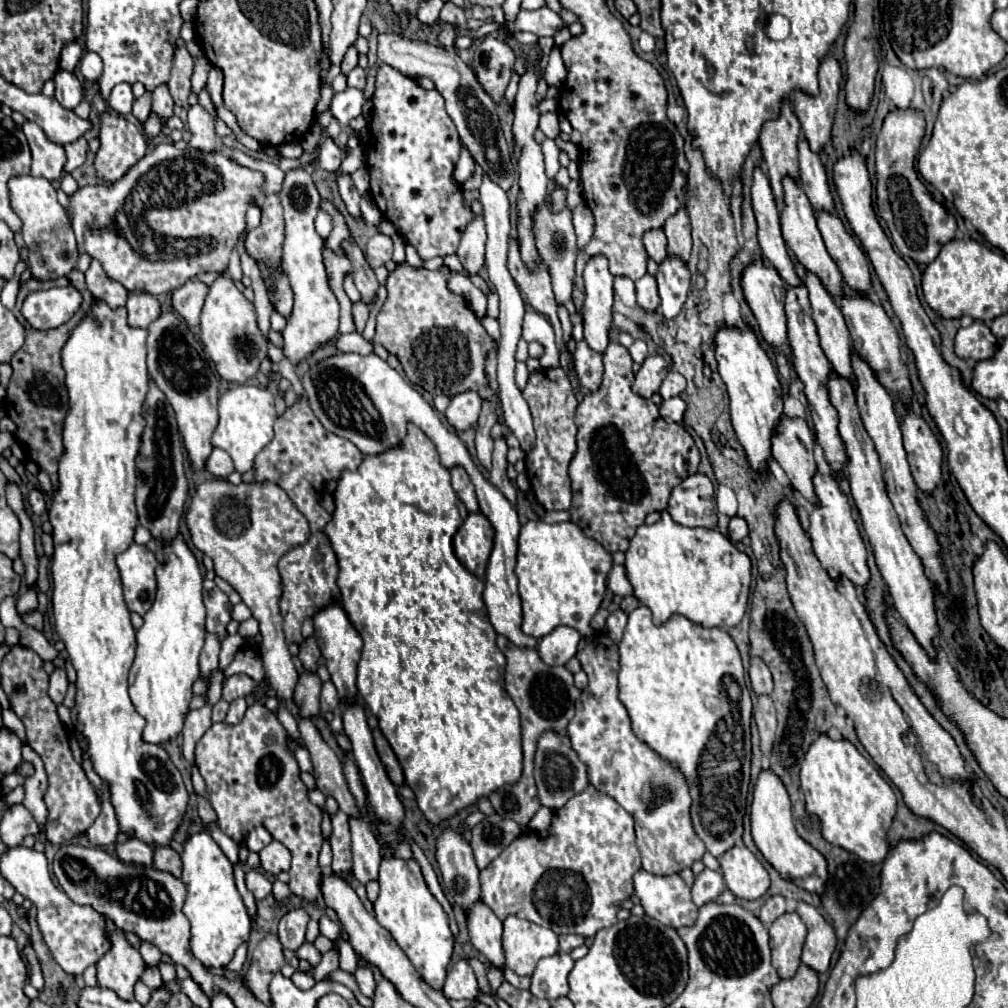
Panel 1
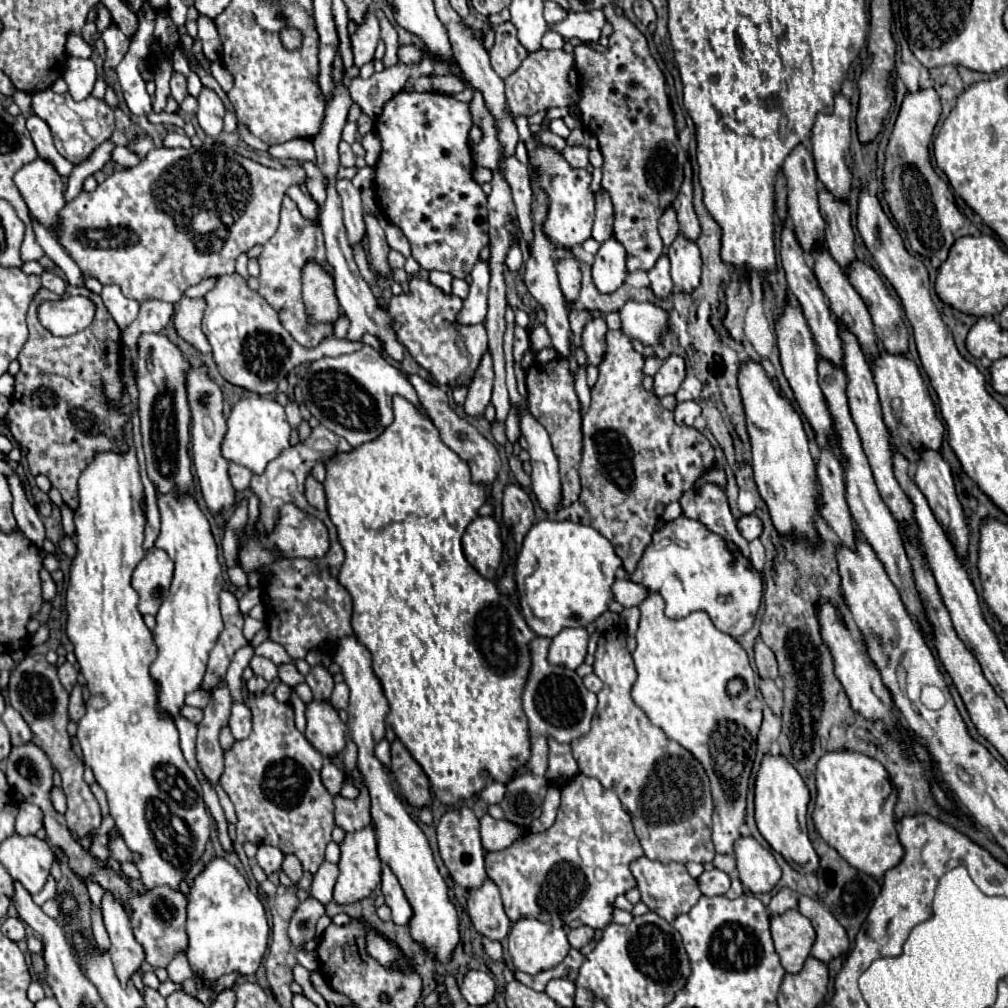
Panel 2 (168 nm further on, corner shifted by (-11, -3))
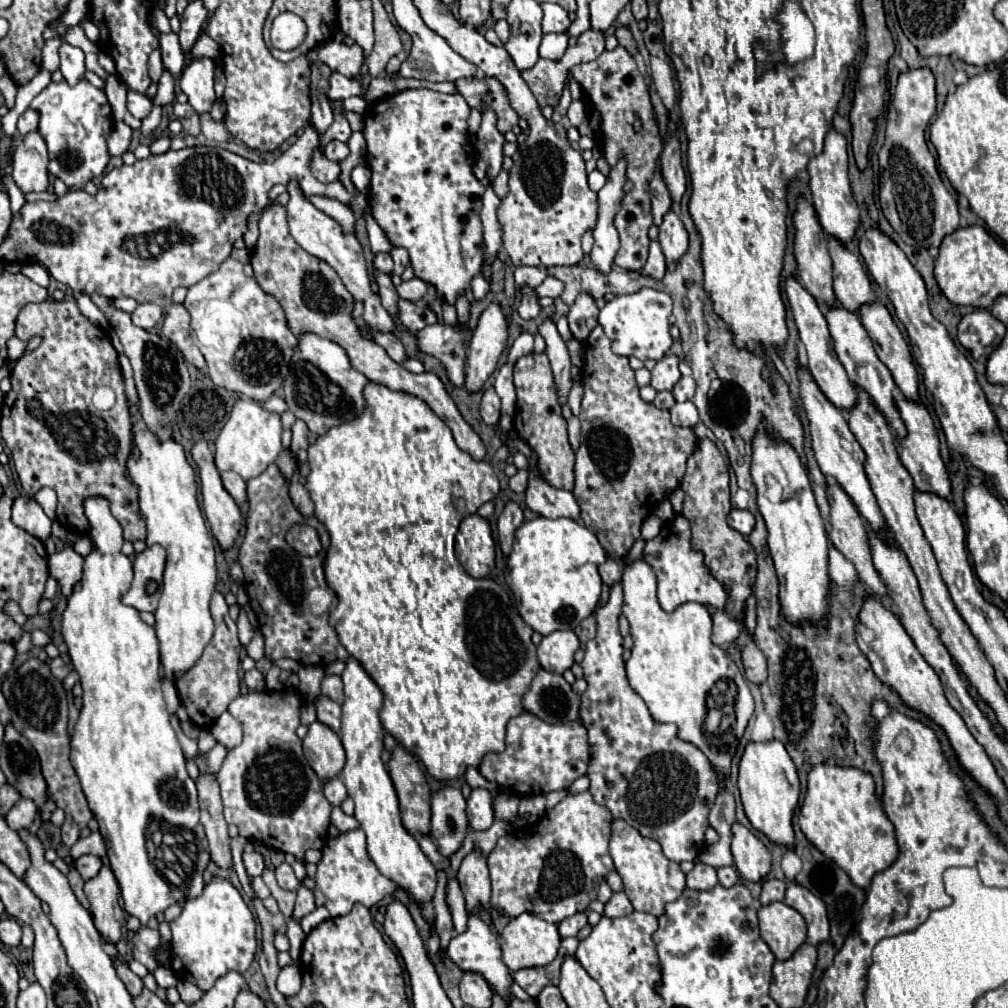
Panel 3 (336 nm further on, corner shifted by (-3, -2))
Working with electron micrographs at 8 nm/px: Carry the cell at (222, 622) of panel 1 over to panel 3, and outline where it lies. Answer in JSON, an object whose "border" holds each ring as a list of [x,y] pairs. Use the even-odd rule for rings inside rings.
{"border":[[[215,592],[211,598],[211,616],[215,622],[215,632],[201,658],[175,680],[181,704],[185,706],[191,722],[199,728],[211,728],[211,724],[227,710],[231,700],[239,696],[239,652],[241,644],[237,640],[237,624],[229,616],[229,606],[225,604],[223,594]]]}

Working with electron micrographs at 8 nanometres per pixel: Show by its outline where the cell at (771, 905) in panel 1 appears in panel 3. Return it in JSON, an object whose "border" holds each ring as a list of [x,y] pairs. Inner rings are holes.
{"border":[[[777,878],[765,880],[759,900],[761,900],[763,906],[767,906],[771,902],[777,902],[777,900],[783,900],[785,898],[785,890],[787,890],[787,884],[783,880],[777,880]]]}

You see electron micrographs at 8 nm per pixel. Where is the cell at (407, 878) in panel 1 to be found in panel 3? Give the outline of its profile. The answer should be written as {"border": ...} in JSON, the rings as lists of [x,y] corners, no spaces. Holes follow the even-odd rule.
{"border":[[[353,658],[347,660],[347,668],[341,678],[345,684],[341,742],[347,754],[347,764],[341,772],[341,778],[347,786],[349,796],[355,802],[355,818],[367,836],[367,852],[379,868],[379,872],[383,872],[383,876],[399,884],[415,904],[429,902],[435,894],[437,870],[421,852],[415,838],[407,834],[407,830],[403,828],[397,794],[389,778],[389,772],[381,762],[385,730],[379,720],[379,708],[383,706],[383,694],[379,686],[369,678],[369,674],[363,670],[363,666]]]}

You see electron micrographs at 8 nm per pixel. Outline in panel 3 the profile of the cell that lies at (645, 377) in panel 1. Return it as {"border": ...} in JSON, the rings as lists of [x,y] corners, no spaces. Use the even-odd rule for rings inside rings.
{"border":[[[665,354],[655,368],[651,370],[651,386],[661,392],[661,390],[673,390],[673,386],[679,382],[681,372],[679,372],[679,358],[675,354]]]}

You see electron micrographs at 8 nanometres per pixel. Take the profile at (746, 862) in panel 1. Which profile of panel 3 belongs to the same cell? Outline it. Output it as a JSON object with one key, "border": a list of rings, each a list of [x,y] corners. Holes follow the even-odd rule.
{"border":[[[733,824],[733,858],[735,866],[741,872],[741,878],[749,882],[763,880],[771,870],[771,852],[767,846],[743,824]]]}

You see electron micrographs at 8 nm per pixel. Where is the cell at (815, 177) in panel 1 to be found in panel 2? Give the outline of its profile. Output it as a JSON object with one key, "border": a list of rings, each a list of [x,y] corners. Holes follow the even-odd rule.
{"border":[[[825,187],[819,189],[819,207],[825,219],[825,243],[833,259],[845,269],[855,259],[853,251],[853,229],[849,221],[849,205],[835,199]]]}

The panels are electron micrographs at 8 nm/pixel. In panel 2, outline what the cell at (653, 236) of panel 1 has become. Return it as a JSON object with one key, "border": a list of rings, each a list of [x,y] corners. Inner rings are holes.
{"border":[[[669,207],[669,209],[663,213],[663,217],[659,219],[659,235],[661,235],[665,247],[669,247],[669,245],[675,241],[675,237],[679,235],[679,225],[677,225],[673,207]]]}

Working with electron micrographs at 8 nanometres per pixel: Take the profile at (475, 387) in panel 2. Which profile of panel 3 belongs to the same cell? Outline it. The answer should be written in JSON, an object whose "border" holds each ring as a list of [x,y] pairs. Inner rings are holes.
{"border":[[[489,304],[481,314],[477,328],[473,332],[469,350],[467,350],[467,364],[465,364],[465,386],[471,392],[477,392],[487,378],[497,368],[499,356],[507,346],[507,320],[499,304]]]}

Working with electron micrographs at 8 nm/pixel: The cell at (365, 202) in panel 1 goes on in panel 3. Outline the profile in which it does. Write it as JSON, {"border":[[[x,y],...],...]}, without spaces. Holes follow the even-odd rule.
{"border":[[[393,248],[391,250],[391,258],[395,262],[395,268],[393,268],[393,274],[401,276],[403,270],[409,266],[409,256],[407,256],[407,250],[405,248]]]}

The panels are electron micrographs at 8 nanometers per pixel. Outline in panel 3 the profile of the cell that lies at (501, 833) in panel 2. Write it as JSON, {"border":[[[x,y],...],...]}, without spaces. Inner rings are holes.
{"border":[[[473,788],[471,796],[467,798],[467,818],[473,830],[487,830],[491,828],[495,814],[493,814],[493,794],[485,788]]]}

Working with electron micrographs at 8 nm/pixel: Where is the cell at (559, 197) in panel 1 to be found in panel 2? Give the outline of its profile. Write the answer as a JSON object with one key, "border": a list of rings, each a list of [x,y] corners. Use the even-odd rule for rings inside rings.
{"border":[[[541,147],[529,151],[531,169],[539,171],[539,175],[533,179],[533,185],[539,185],[549,195],[549,213],[545,221],[545,233],[557,247],[571,249],[575,245],[581,245],[585,239],[591,237],[593,217],[595,217],[595,197],[589,191],[591,175],[587,169],[573,169],[559,151],[551,147]]]}

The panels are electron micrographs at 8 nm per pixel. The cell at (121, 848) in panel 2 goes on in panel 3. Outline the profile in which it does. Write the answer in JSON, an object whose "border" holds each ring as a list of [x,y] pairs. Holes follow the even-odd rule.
{"border":[[[93,832],[89,834],[87,838],[79,838],[73,846],[71,846],[71,856],[73,858],[79,858],[83,854],[95,854],[95,856],[105,856],[107,848],[103,844],[103,836],[99,832]]]}

